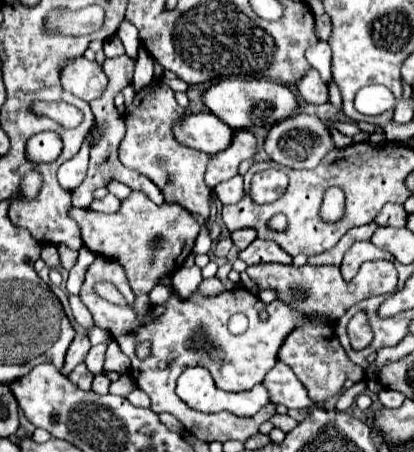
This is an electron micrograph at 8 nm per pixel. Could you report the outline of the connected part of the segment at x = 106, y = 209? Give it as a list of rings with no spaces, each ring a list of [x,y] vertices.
[[[106,195],[104,199],[94,199],[90,209],[92,211],[100,211],[100,213],[112,213],[112,211],[118,211],[120,207],[120,199],[116,199],[114,195]]]

